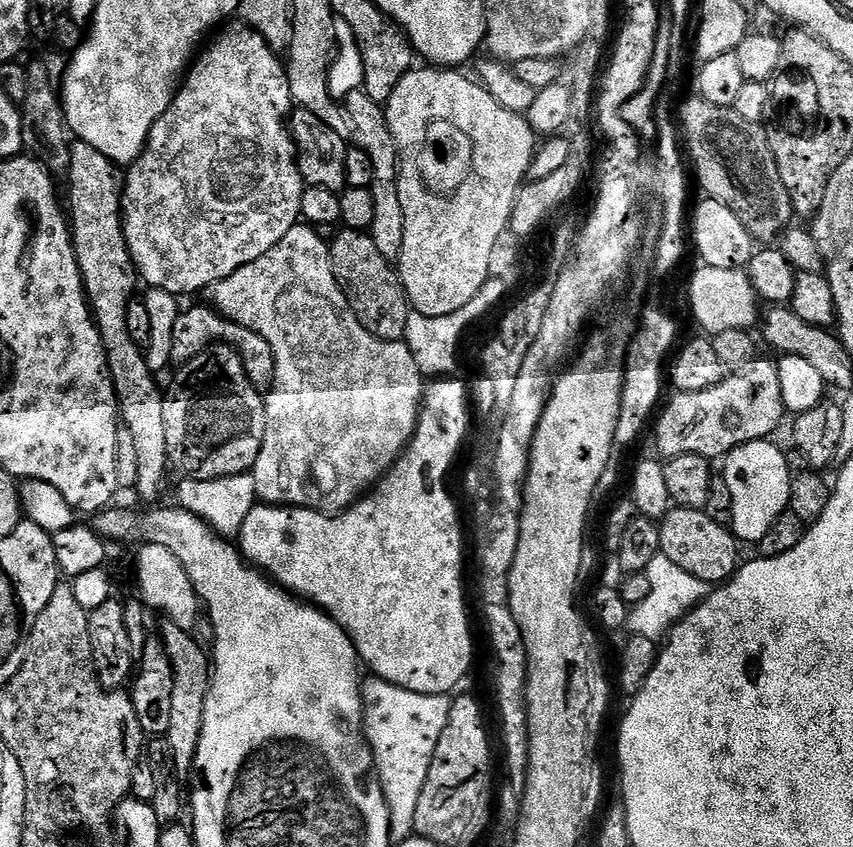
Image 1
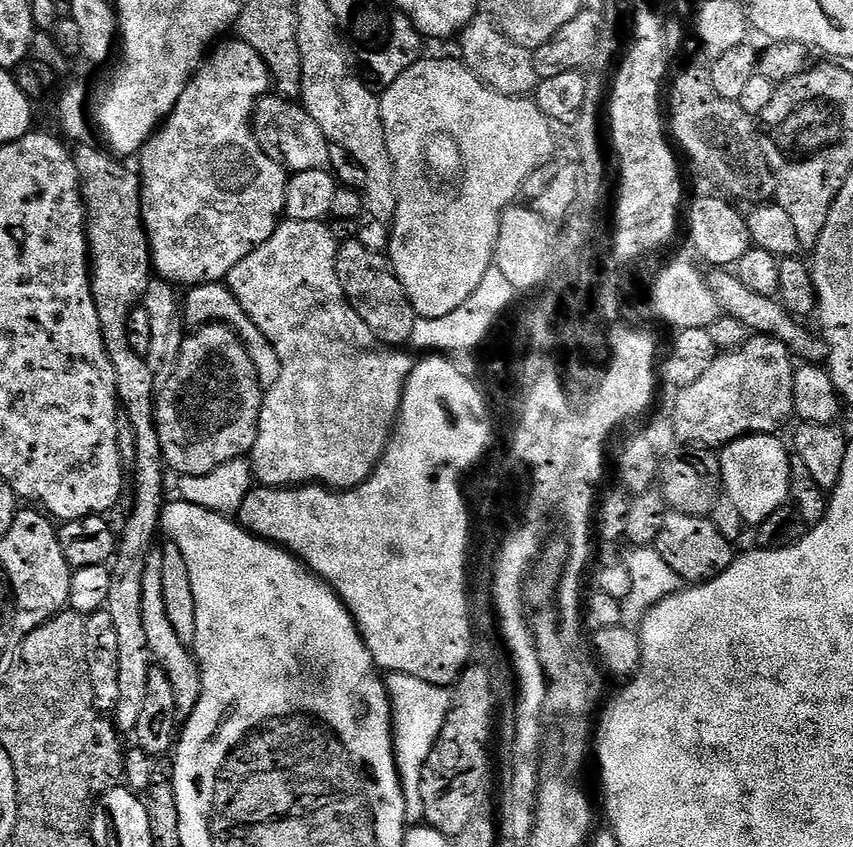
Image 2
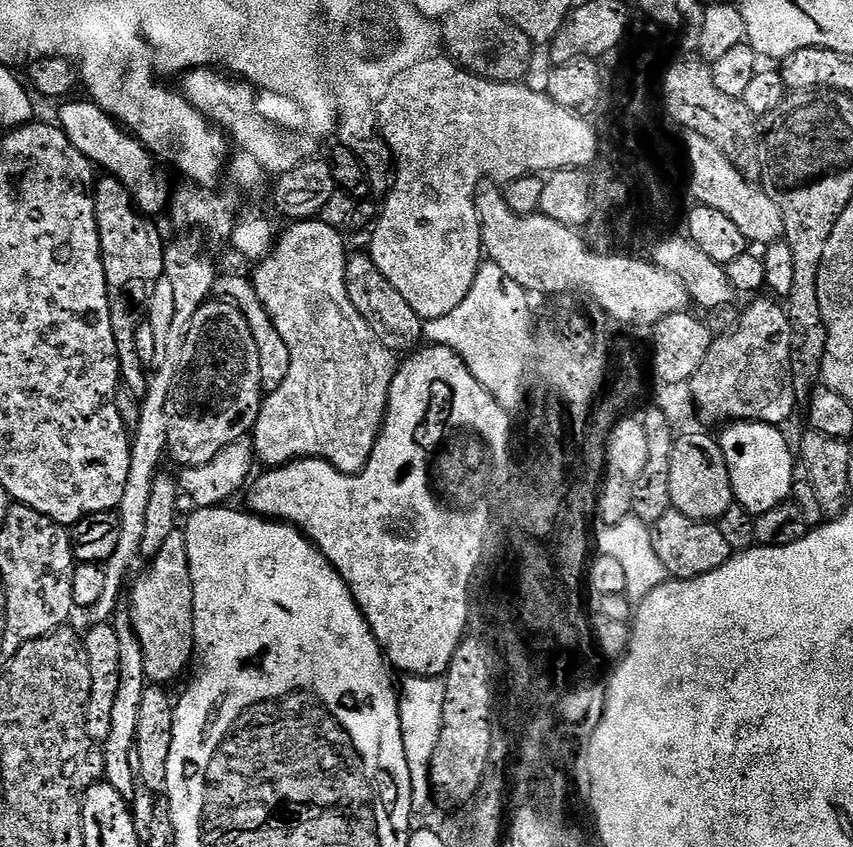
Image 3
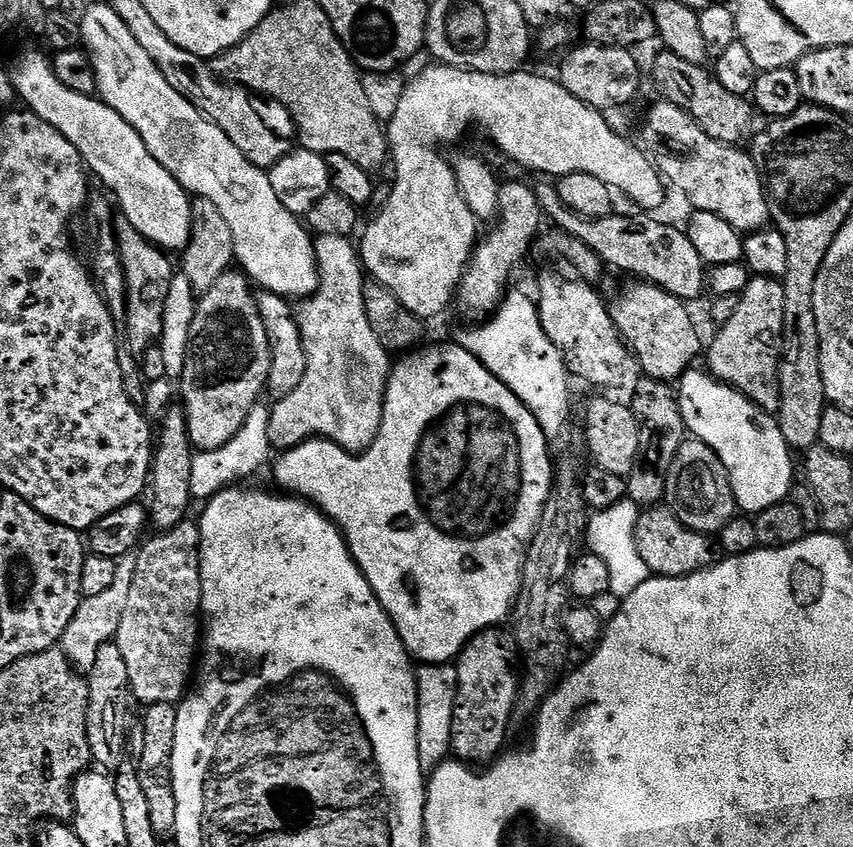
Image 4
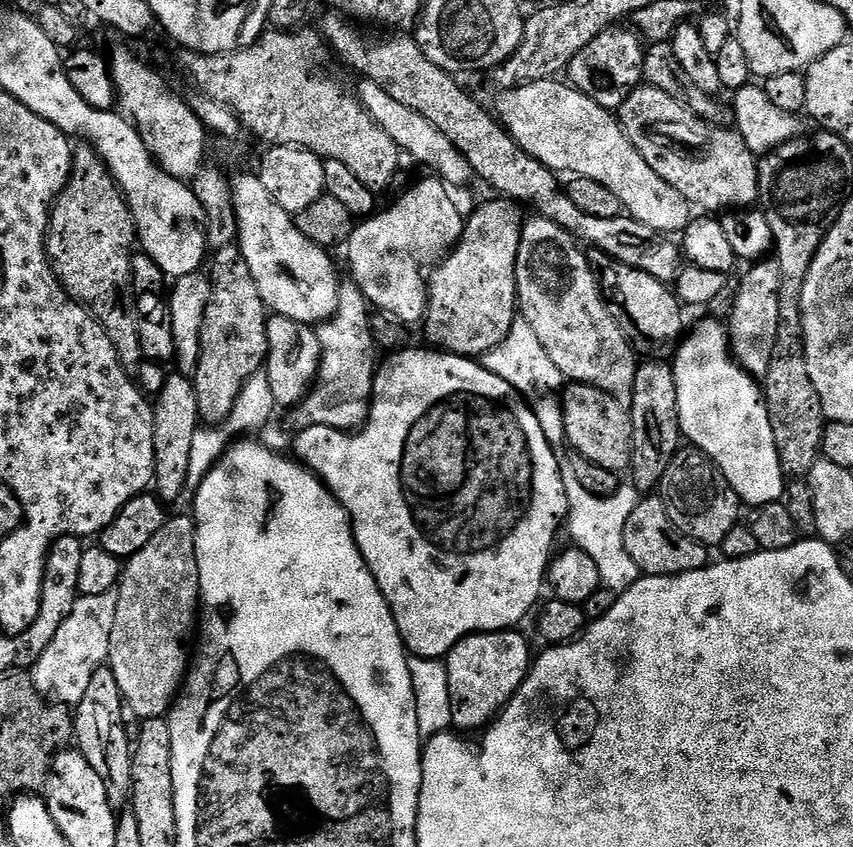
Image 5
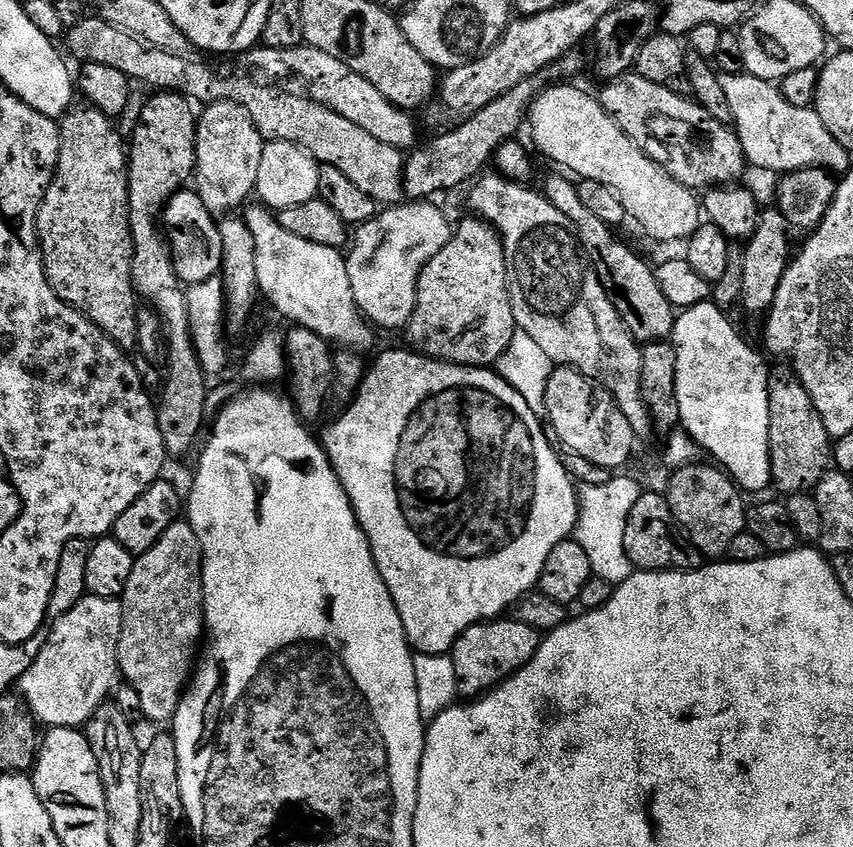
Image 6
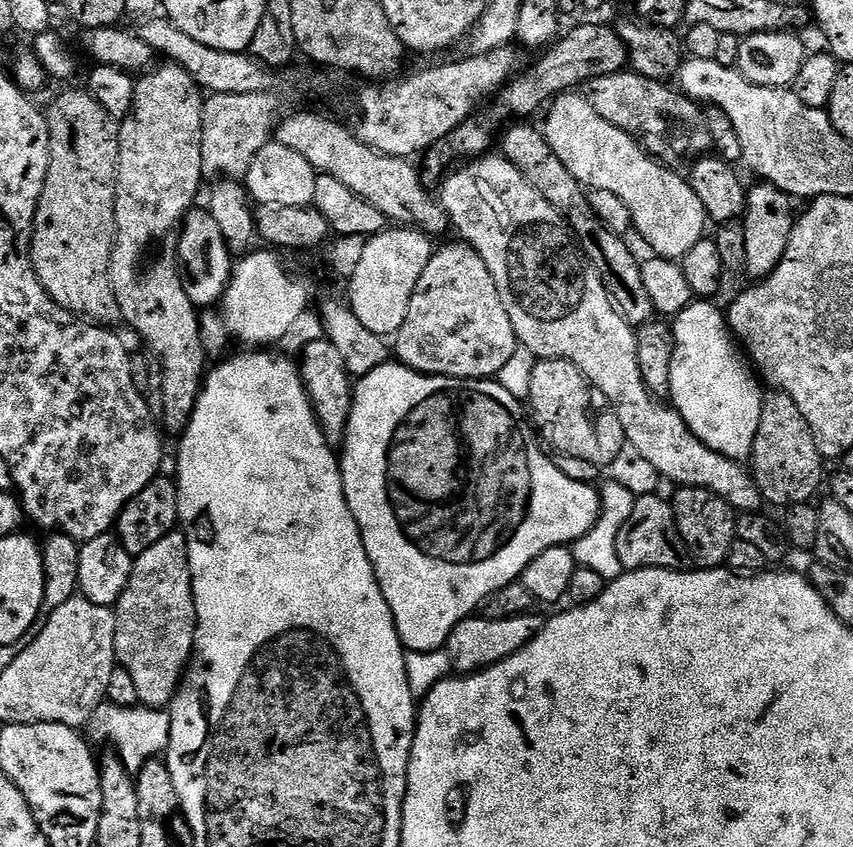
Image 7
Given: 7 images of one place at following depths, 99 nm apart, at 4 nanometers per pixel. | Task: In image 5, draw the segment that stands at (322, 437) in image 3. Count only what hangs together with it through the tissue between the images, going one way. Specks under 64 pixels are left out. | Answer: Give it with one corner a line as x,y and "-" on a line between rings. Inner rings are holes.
355,282
340,285
340,305
332,319
316,328
318,342
322,346
320,374
311,392
302,403
291,409
293,429
310,426
330,426
343,432
364,427
372,403
372,387
378,367
378,347
372,336
370,305

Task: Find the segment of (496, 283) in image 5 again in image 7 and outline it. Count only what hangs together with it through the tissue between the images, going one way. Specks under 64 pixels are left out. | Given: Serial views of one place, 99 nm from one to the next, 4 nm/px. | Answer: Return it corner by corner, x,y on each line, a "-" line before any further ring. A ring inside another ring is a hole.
455,243
437,247
426,270
422,270
422,278
418,278
418,286
410,298
406,320
394,335
394,356
399,363
425,376
453,376
463,380
496,378
516,353
518,341
514,326
510,314
506,314
506,306
502,306
498,286
494,286
494,278
490,278
490,270
486,270
486,262
482,262
470,245

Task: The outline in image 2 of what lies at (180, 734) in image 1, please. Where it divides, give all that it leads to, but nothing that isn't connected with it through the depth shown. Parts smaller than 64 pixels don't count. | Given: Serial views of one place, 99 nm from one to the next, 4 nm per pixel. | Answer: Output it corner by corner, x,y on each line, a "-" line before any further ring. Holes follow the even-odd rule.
154,546
150,550
150,558
146,558
146,571
142,577
142,627
146,633
146,646
149,654
152,655
153,661
158,662
158,666
166,674
166,678
170,678
170,686
174,690
176,715
186,718
198,704
198,698
202,698
204,674
201,661
197,660
195,651
189,645
184,644
182,638
178,638
178,630
174,630
174,622
168,613
164,597
164,548
160,546

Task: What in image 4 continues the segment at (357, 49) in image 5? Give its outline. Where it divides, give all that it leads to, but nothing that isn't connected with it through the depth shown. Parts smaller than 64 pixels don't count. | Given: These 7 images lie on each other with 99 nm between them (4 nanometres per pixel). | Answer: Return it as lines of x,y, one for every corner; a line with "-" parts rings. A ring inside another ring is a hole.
544,182
548,184
540,184
535,185
534,191
536,194
536,201
540,203
540,211
543,213
545,217
548,216
550,219
553,220
554,223
557,224
559,231
563,233
565,236
572,236
578,242
582,242
592,250
592,253
597,256
605,265
608,264
612,268
617,268
620,272
629,272
632,275
632,278
635,278
637,281
640,282
647,282
649,284
656,284
662,290
666,290
670,295
678,297
680,300
685,302
693,302
692,300
696,300
699,298
700,295
705,295
706,292
706,265
704,263
704,259
698,254
698,250
694,250
694,242
690,242
690,238
688,237
687,231
681,230
680,232
676,228
671,228
668,224
663,224
660,220
651,220
651,215
648,214
636,214
640,216
619,216
619,214
613,214
607,216
606,218
602,218
601,220
587,220
584,216
579,216
578,214
574,214
572,210
570,210
565,204
562,202
560,198
558,198
558,190
556,189
555,183
552,182

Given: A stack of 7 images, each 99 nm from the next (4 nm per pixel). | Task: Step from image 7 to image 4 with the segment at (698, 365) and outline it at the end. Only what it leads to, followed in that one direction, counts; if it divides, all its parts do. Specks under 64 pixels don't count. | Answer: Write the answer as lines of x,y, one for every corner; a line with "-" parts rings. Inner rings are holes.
689,370
678,381
680,413
685,429
701,440
726,466
736,507
741,513
755,514
770,506
785,503
791,497
793,449
782,438
777,417
763,412
729,384
721,384
707,370

